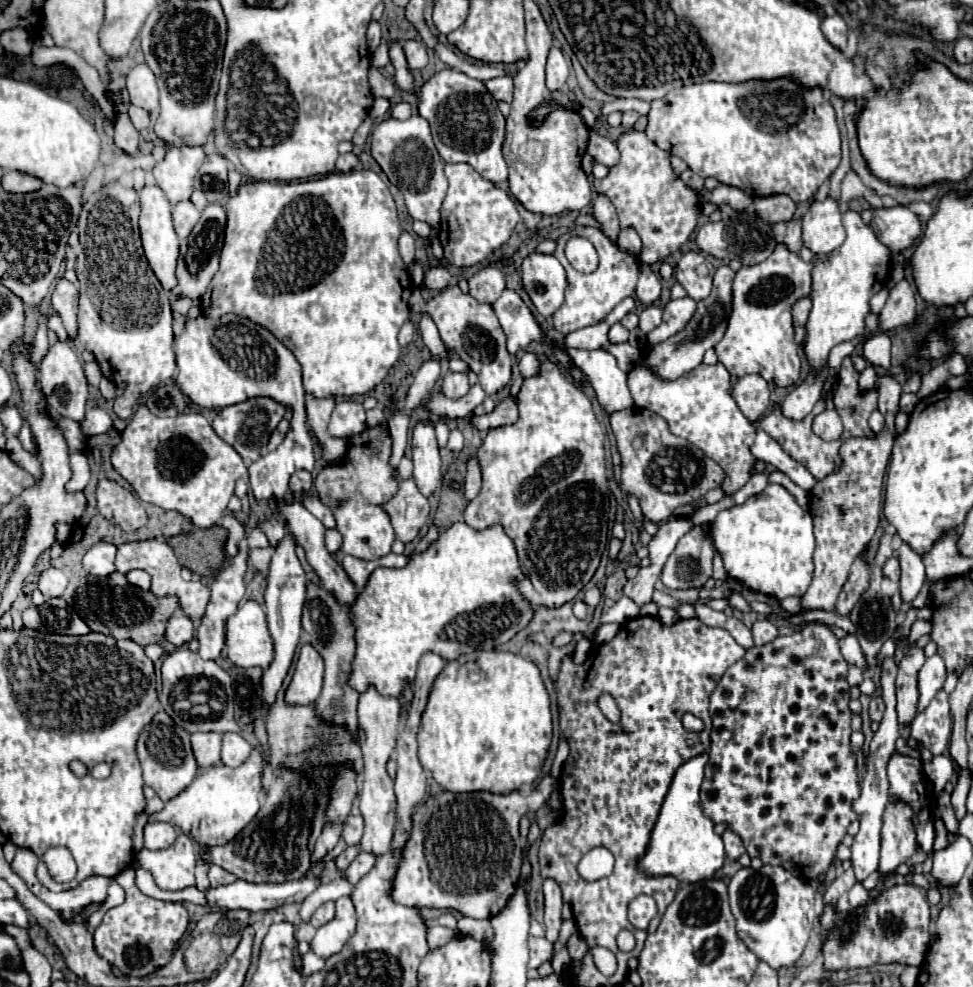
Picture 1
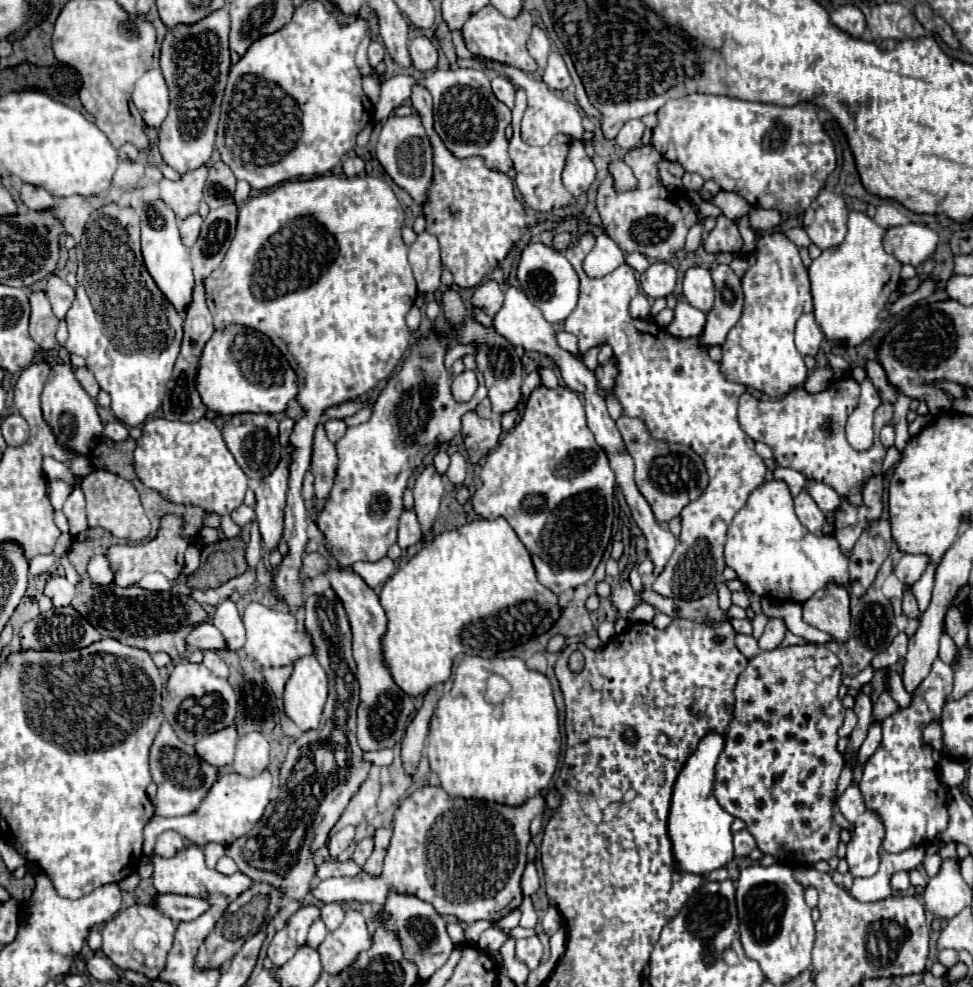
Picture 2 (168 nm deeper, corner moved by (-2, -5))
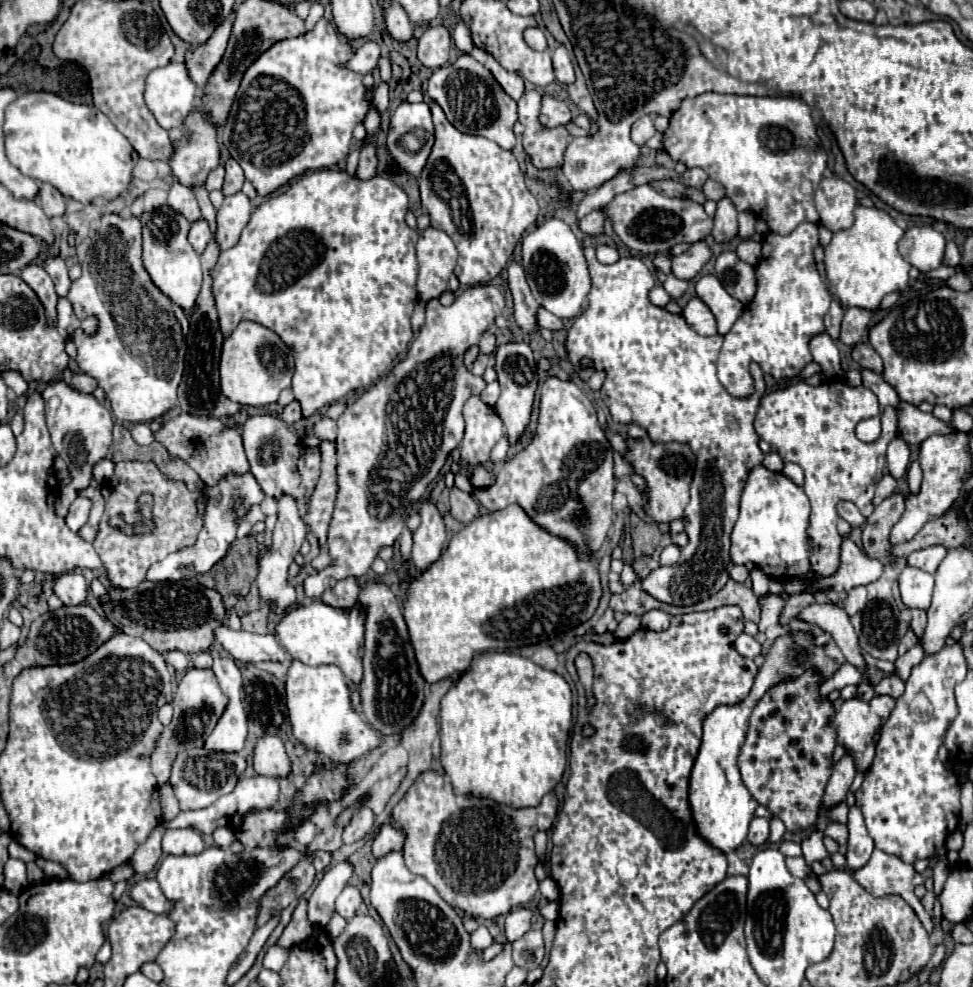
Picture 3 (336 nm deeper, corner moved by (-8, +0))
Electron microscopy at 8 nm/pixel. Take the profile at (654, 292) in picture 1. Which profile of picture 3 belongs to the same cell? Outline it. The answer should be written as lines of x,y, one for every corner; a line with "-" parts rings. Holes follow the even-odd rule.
698,241
694,243
686,253
678,255
678,257
672,257
672,273
678,277
678,279
686,279
690,281
700,269
702,265
710,259
710,249
704,241

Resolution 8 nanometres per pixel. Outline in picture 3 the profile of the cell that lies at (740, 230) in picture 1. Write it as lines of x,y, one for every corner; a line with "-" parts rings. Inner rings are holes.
728,197
718,201
718,211
714,215
714,229
712,229
712,237
716,243
732,241
738,235
736,215
738,215
738,211

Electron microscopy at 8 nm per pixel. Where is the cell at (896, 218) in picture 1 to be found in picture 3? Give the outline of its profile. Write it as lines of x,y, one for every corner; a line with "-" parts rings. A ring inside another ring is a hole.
914,227
906,235
908,237
912,235
912,239
910,241
902,239
900,253
910,265
914,265
922,273
942,265
946,241
944,241
944,235
940,231
936,231
932,227

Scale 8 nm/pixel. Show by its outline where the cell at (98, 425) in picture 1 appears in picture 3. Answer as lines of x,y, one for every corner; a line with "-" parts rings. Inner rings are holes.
144,423
132,425
132,427
130,427
130,433
132,433
132,439
134,439
138,445
150,445
150,443
154,441
150,427
144,425

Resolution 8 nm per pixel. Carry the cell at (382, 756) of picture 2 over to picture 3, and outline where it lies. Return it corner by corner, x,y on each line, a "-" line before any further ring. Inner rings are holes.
294,661
286,675
286,707
292,723
292,733
308,749
322,751
336,763
352,763
380,747
380,735
370,729
352,705
350,689
346,685
344,673
336,665
318,665
310,667
302,661
-
346,731
348,741
340,741
340,735

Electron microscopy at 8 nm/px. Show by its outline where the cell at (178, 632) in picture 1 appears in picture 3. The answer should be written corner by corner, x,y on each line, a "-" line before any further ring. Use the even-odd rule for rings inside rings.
222,623
218,629
214,629
214,637
240,663
288,659
288,653
280,647
274,635
256,635
244,629
234,631
226,623

